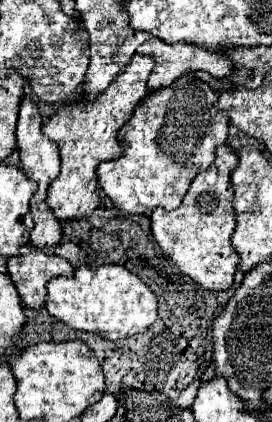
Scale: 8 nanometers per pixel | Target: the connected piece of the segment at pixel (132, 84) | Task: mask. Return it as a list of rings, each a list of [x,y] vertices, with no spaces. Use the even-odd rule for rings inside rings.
[[[134,56],[132,62],[114,78],[114,82],[98,94],[96,100],[78,100],[72,106],[62,106],[50,122],[42,128],[44,136],[58,144],[62,170],[50,184],[46,204],[58,220],[80,220],[90,216],[98,208],[98,178],[96,168],[100,162],[115,160],[121,156],[122,148],[117,132],[128,122],[138,102],[148,94],[146,80],[154,68],[154,60],[148,56]]]

